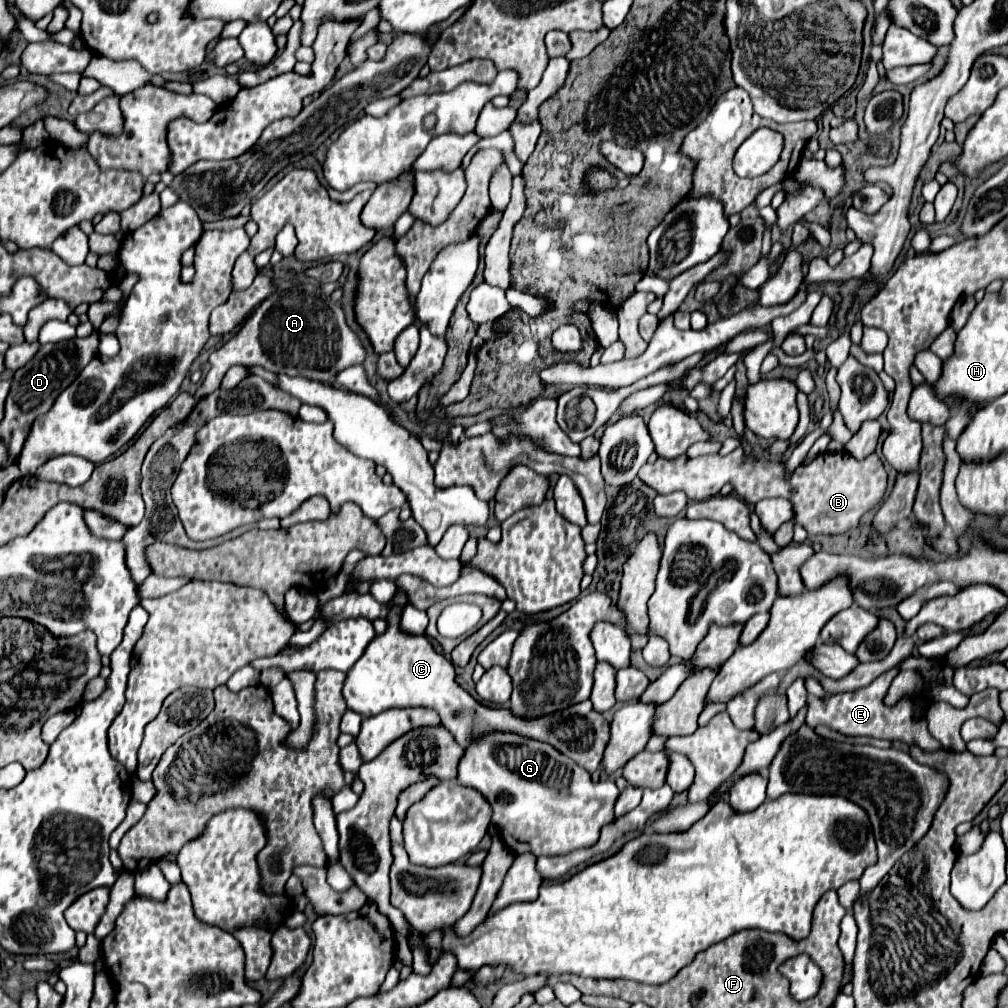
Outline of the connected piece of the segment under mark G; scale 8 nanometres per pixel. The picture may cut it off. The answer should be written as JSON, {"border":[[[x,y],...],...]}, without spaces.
{"border":[[[490,734],[476,740],[460,760],[458,782],[476,788],[490,802],[494,812],[492,822],[514,854],[532,852],[534,856],[558,856],[592,846],[600,836],[600,828],[614,820],[614,800],[618,796],[614,780],[600,780],[594,784],[584,768],[568,760],[568,756],[560,754],[550,744],[522,738],[518,734]]]}

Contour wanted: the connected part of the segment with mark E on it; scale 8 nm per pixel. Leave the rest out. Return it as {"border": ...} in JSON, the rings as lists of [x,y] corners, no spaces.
{"border":[[[892,668],[888,672],[884,672],[882,676],[878,676],[870,686],[854,690],[854,692],[842,692],[842,694],[834,694],[826,700],[820,698],[810,698],[808,700],[808,718],[806,724],[810,728],[816,728],[818,724],[824,724],[840,734],[846,736],[872,736],[872,738],[882,738],[882,740],[902,740],[906,744],[918,744],[922,750],[928,748],[928,751],[940,749],[942,746],[935,738],[933,738],[927,728],[927,720],[918,718],[914,704],[910,698],[900,700],[896,706],[888,708],[884,706],[882,698],[892,682],[892,678],[898,674],[898,668]]]}

